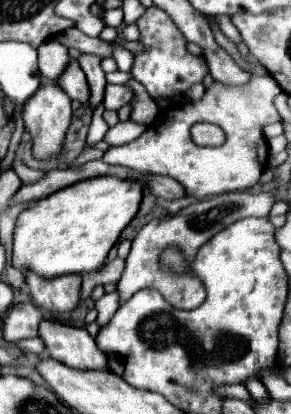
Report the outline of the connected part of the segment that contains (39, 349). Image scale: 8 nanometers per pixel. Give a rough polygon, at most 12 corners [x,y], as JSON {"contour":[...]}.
{"contour":[[32,338],[16,344],[24,352],[48,356],[42,338]]}

